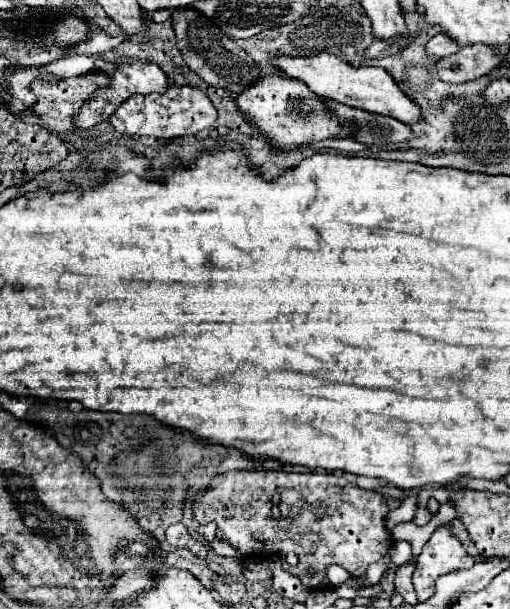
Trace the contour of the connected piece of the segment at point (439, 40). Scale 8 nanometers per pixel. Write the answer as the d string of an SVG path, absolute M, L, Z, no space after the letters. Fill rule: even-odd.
M440 33L426 43L426 53L436 59L452 55L454 51L458 51L458 47L454 47L454 43L450 43L450 39L446 39L446 35L440 35Z

